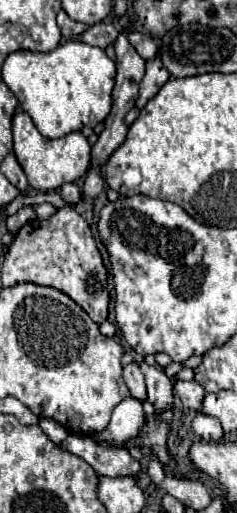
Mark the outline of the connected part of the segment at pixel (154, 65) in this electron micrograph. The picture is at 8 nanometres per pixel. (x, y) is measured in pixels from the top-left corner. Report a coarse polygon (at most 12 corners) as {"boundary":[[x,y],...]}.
{"boundary":[[159,58],[147,60],[135,108],[159,92],[171,76]]}

